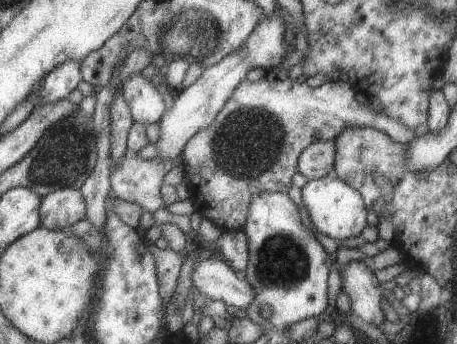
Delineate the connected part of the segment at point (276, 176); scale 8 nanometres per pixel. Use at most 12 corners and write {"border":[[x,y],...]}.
{"border":[[280,64],[241,81],[181,150],[221,231],[286,193],[300,152],[344,127],[416,138],[350,85]]}

